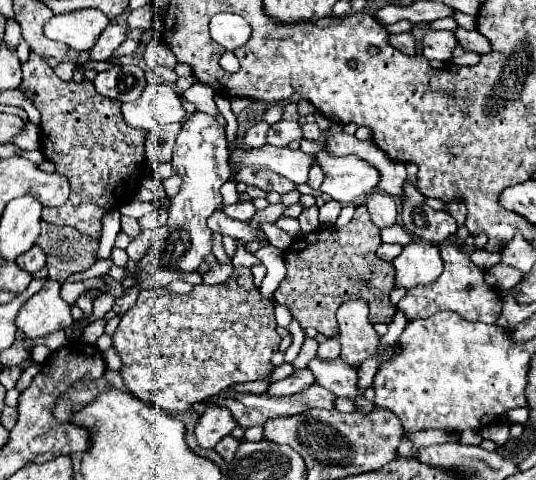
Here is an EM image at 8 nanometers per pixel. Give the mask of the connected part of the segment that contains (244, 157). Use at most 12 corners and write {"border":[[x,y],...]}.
{"border":[[214,98],[226,120],[228,155],[238,169],[270,169],[294,183],[308,183],[314,155],[300,149],[238,145],[230,100]]}

